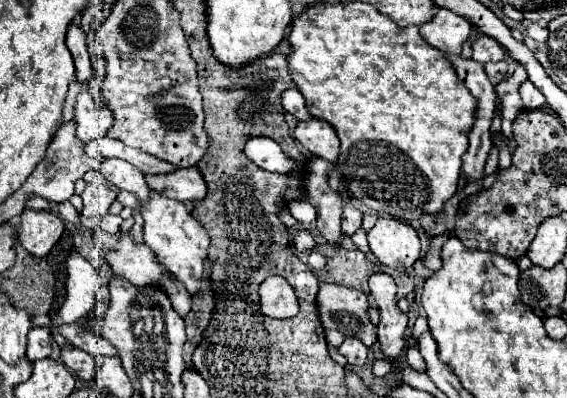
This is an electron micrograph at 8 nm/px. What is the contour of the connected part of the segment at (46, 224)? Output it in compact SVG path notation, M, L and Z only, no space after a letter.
M27 208L21 214L21 230L19 230L19 242L21 246L39 258L45 258L51 248L61 238L65 226L59 214L55 212L37 212Z

